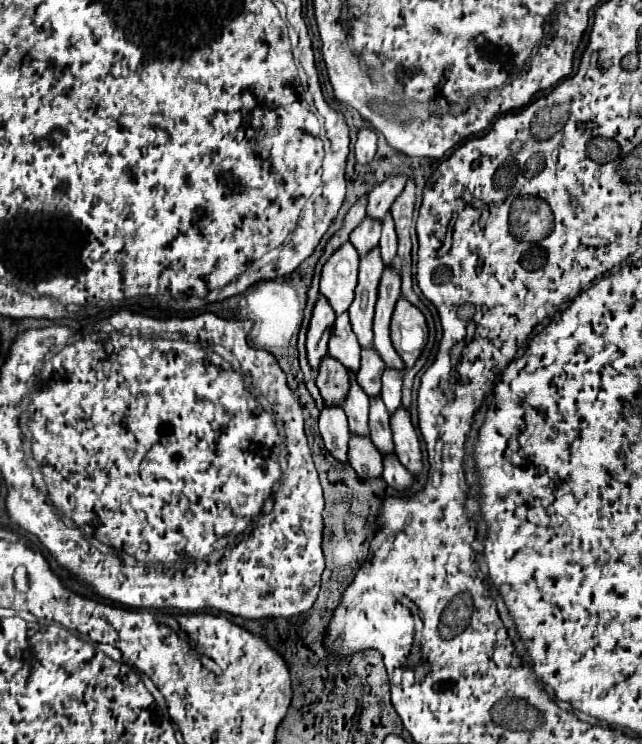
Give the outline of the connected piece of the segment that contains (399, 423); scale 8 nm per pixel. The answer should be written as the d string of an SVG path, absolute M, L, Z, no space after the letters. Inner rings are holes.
M402 405L394 415L392 421L392 433L394 433L394 453L398 453L398 459L410 473L418 473L422 469L422 453L420 453L420 441L416 435L416 429L410 421L408 409Z

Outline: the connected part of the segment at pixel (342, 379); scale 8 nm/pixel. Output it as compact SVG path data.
M326 355L320 361L316 385L320 389L324 403L328 403L328 405L342 403L342 397L346 397L346 385L348 385L346 367L338 359Z

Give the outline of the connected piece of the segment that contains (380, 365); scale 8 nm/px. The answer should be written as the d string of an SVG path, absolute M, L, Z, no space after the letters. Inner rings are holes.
M362 349L362 363L360 363L360 371L358 371L356 379L370 397L380 393L380 387L382 387L380 377L382 377L384 369L386 369L386 365L374 349Z

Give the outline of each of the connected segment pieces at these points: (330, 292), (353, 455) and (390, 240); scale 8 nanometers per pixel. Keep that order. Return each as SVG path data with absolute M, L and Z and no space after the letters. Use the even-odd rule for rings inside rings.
M346 241L338 251L330 255L320 273L320 293L328 299L332 309L344 313L354 299L354 287L358 281L358 251Z
M354 435L350 437L348 445L348 463L358 471L362 479L380 477L382 475L382 453L370 441L368 435Z
M388 213L382 221L382 237L380 237L380 251L382 251L382 259L384 265L392 265L394 257L396 257L396 231L394 231L394 221L392 215Z

